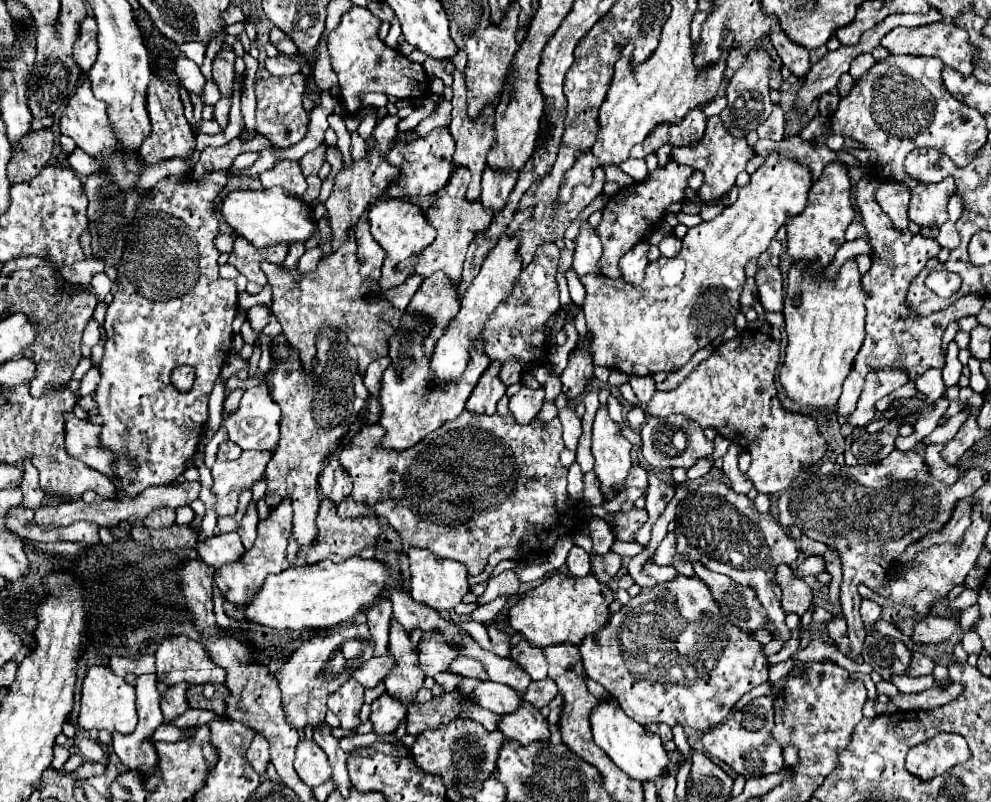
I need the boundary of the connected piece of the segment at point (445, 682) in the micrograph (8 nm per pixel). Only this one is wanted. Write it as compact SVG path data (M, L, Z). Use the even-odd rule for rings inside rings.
M439 673L439 675L433 675L433 679L435 679L435 683L439 685L439 687L443 687L443 691L453 691L455 689L455 685L463 679L461 675L449 675L449 673Z

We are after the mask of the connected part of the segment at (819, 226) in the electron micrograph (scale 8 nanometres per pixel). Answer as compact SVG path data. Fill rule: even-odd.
M833 161L825 165L821 177L813 181L807 199L807 209L803 209L799 217L787 219L787 255L793 261L809 261L811 269L815 271L827 267L833 261L837 249L845 243L843 235L853 217L855 211L851 207L851 181L847 175L847 165L841 161Z

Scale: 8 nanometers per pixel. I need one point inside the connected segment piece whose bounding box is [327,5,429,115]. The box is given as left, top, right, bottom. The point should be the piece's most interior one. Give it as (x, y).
(363, 63)

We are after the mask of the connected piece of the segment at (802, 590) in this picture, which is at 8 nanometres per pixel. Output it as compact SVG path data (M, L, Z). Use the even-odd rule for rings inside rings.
M779 565L777 569L777 583L783 591L781 607L785 613L797 613L799 617L811 607L811 587L803 581L791 575L789 565Z

